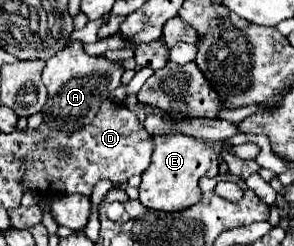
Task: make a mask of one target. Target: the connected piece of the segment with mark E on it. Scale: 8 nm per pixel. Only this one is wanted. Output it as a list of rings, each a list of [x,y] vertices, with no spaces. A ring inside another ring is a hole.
[[[167,133],[167,135],[151,135],[153,155],[151,165],[143,173],[143,181],[139,187],[139,201],[155,211],[173,213],[179,209],[187,209],[201,199],[199,179],[215,177],[219,173],[219,147],[183,133]]]

